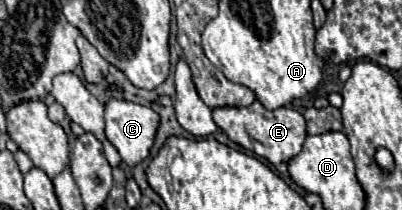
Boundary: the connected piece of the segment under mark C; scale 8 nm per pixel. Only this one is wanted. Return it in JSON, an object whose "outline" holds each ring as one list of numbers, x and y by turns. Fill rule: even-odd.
{"outline":[[109,98,105,102,105,124,107,124,105,126,107,140,119,150,125,164,135,166,149,156,149,150,153,146,155,132,157,132,157,126,159,126,159,116,157,116,157,112,153,112,147,106,127,102,127,100,121,100,121,98]]}

